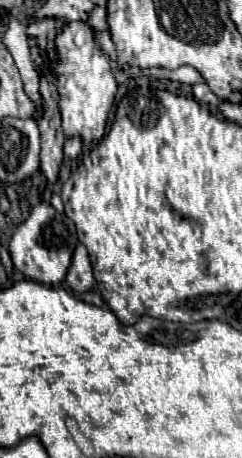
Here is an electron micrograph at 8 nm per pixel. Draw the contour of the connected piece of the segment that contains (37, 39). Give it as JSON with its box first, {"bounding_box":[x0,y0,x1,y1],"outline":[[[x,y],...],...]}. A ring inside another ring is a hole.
{"bounding_box":[27,18,67,50],"outline":[[[45,18],[43,22],[35,22],[29,24],[27,28],[27,36],[29,36],[29,44],[37,44],[45,50],[55,50],[55,38],[57,34],[65,28],[67,22],[57,20],[57,18]]]}

